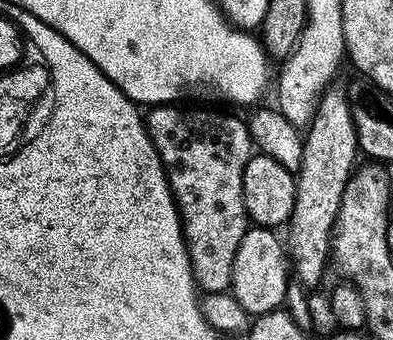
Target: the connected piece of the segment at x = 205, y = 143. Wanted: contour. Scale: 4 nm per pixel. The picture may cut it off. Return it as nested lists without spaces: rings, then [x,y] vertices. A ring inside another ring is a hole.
[[[176,102],[149,107],[146,112],[148,133],[164,164],[172,197],[175,198],[176,209],[180,212],[184,244],[188,248],[196,287],[204,294],[227,292],[232,287],[234,254],[250,227],[246,202],[242,194],[242,178],[246,162],[250,162],[254,155],[254,145],[248,133],[248,125],[243,119],[240,121],[238,117],[227,116],[224,112],[207,112],[204,108],[180,107],[184,106]]]

